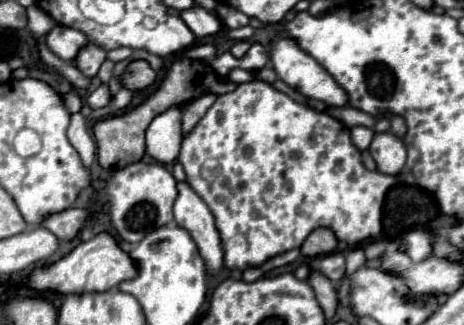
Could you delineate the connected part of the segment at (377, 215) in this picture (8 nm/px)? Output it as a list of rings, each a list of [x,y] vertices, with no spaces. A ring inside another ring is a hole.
[[[251,80],[251,82],[239,84],[233,92],[217,96],[217,102],[207,110],[207,114],[199,120],[199,124],[193,128],[193,132],[183,138],[179,162],[185,168],[189,186],[205,200],[205,204],[209,206],[209,210],[213,212],[213,216],[217,220],[217,228],[221,232],[223,248],[225,248],[225,268],[229,268],[229,270],[233,270],[233,268],[245,270],[247,266],[261,266],[265,260],[269,260],[269,258],[273,258],[277,254],[283,254],[283,252],[293,250],[293,248],[299,248],[303,244],[303,240],[315,228],[321,228],[321,226],[333,230],[337,240],[345,240],[349,244],[349,248],[355,248],[357,244],[361,244],[365,240],[377,238],[381,234],[381,212],[383,212],[383,200],[385,200],[387,190],[391,186],[395,186],[397,182],[411,182],[409,180],[411,174],[407,174],[407,172],[403,172],[399,176],[387,176],[387,174],[381,174],[381,172],[367,170],[363,166],[363,162],[361,162],[361,152],[351,144],[347,126],[343,126],[339,120],[331,118],[325,112],[317,112],[317,110],[313,110],[309,106],[297,104],[287,94],[275,90],[271,84],[267,84],[263,80]]]

